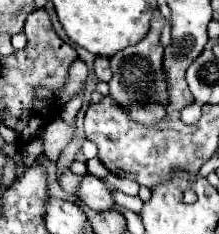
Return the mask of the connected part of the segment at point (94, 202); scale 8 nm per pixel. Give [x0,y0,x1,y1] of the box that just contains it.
[77,174,113,210]

